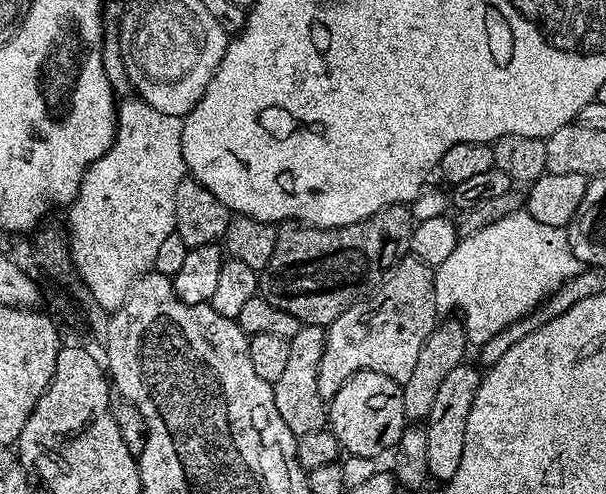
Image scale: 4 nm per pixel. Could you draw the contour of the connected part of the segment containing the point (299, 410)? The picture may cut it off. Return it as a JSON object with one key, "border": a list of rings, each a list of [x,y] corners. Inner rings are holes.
{"border":[[[301,325],[300,331],[289,339],[289,360],[281,377],[273,385],[277,412],[295,435],[313,433],[328,425],[325,399],[317,392],[317,368],[321,364],[321,352],[325,330],[322,326]]]}

